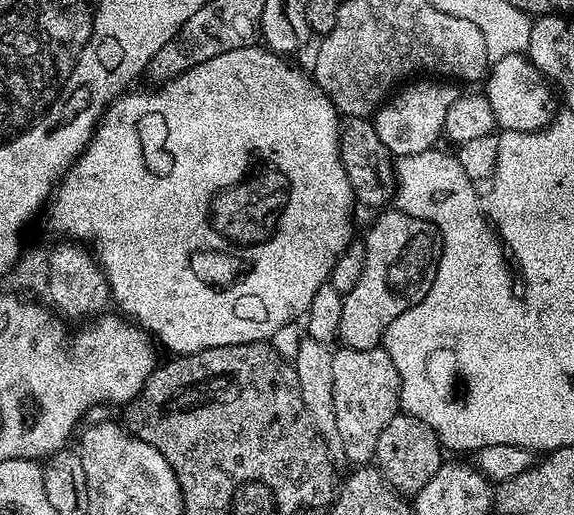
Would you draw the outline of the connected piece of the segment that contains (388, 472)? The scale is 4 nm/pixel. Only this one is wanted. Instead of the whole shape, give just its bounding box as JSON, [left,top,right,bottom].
[375,414,443,494]

